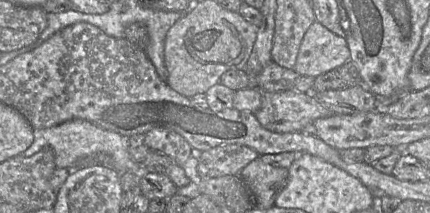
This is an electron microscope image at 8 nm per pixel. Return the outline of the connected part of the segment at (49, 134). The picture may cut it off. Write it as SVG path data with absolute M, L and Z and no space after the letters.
M82 119L70 120L49 128L33 129L33 133L32 145L21 154L24 157L33 156L44 147L51 147L54 150L56 166L74 170L77 169L80 159L96 153L105 153L112 158L112 166L106 167L113 168L120 176L125 173L133 173L142 178L150 173L143 163L132 160L129 153L130 137L105 130L89 121Z

